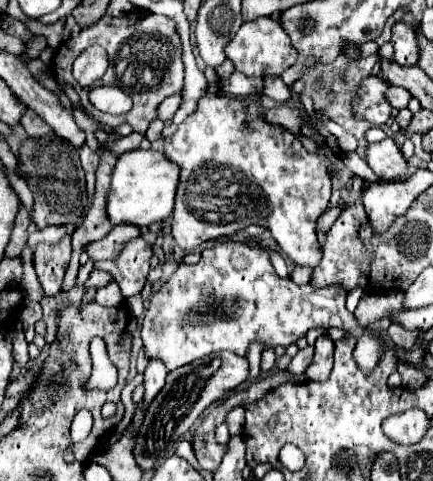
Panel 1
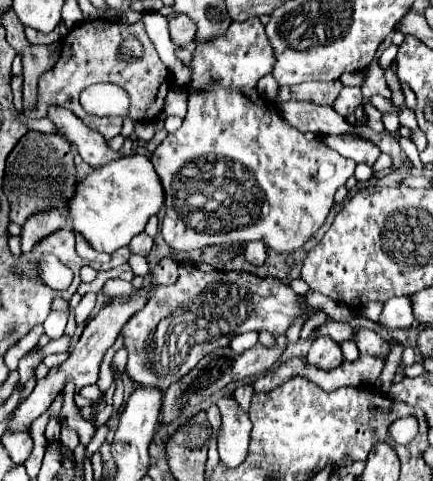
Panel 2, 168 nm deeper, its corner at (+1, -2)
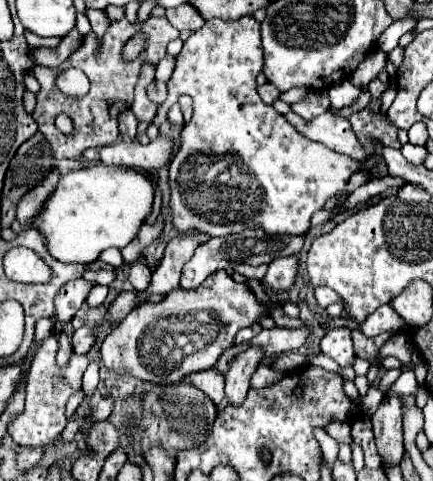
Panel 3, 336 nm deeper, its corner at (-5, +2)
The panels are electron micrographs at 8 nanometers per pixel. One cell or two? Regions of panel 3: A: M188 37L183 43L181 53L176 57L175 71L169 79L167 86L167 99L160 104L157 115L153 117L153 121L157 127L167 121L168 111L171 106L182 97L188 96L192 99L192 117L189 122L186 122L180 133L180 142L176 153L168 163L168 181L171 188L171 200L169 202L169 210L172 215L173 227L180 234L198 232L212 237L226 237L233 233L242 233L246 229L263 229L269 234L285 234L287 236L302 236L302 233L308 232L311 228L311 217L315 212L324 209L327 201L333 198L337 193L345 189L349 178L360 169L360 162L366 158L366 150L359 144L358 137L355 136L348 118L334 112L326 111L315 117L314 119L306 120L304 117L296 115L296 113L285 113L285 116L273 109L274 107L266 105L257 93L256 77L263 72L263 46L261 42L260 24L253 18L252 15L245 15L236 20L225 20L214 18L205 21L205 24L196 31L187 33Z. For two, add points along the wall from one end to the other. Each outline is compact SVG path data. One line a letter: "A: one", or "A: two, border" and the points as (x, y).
A: two, border (285, 116), (285, 119), (307, 138), (322, 143), (337, 152), (347, 154), (359, 162)

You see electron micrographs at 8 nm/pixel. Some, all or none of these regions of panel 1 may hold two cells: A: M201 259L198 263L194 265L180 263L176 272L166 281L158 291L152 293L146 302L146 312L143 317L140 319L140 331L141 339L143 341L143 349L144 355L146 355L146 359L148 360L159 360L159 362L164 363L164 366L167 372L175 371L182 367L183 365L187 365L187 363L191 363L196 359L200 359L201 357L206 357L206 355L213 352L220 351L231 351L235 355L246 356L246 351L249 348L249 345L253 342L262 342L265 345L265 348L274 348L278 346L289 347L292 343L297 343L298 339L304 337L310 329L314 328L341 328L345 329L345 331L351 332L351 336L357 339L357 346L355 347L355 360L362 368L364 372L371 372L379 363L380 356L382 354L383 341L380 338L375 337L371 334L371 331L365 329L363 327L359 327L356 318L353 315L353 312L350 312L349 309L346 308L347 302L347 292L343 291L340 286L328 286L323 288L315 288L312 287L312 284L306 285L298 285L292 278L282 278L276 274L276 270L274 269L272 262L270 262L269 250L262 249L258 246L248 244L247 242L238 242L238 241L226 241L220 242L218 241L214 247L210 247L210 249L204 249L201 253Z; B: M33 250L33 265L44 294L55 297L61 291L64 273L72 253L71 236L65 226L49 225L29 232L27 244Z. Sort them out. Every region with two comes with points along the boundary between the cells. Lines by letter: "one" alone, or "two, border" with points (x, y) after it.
A: one
B: two, border (68, 234), (56, 244), (42, 241), (33, 251)

